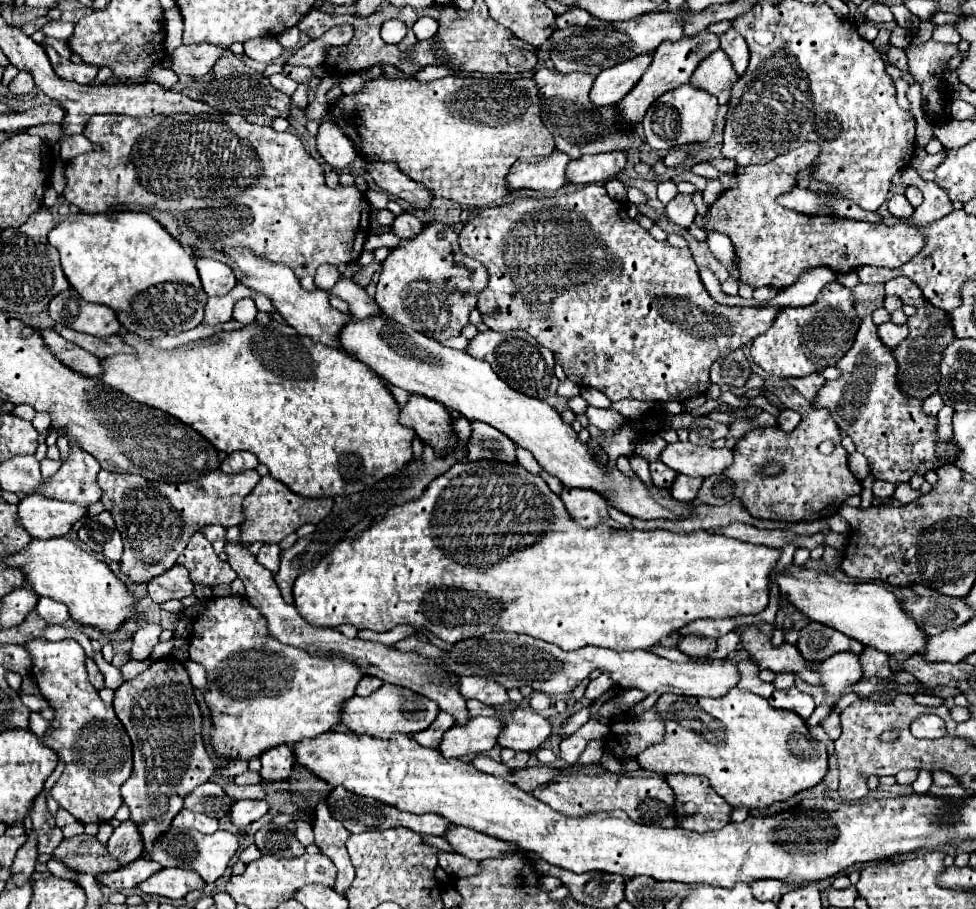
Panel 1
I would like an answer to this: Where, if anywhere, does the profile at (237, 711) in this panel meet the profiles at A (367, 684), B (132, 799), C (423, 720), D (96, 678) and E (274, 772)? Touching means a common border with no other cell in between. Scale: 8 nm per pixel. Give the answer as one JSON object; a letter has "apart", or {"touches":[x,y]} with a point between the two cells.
{"A":{"touches":[357,684]},"B":{"touches":[219,756]},"C":{"touches":[341,707]},"D":"apart","E":{"touches":[274,747]}}

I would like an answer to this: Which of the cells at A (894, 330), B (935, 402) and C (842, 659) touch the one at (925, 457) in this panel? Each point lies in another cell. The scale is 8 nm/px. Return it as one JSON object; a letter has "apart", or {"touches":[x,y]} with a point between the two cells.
{"A":{"touches":[881,340]},"B":{"touches":[925,412]},"C":"apart"}

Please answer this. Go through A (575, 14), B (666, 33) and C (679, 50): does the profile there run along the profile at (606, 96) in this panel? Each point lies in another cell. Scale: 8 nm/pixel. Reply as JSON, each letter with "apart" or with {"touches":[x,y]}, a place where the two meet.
{"A":"apart","B":{"touches":[622,62]},"C":{"touches":[637,82]}}

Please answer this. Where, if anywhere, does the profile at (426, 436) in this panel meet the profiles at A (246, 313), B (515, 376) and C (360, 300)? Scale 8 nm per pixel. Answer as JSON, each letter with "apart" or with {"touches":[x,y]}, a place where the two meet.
{"A":"apart","B":"apart","C":"apart"}

